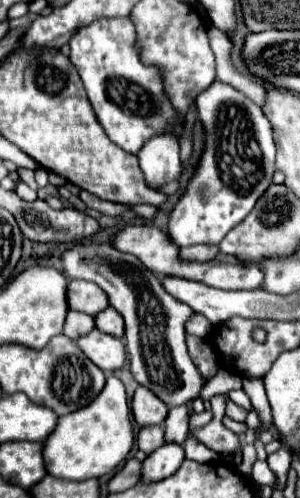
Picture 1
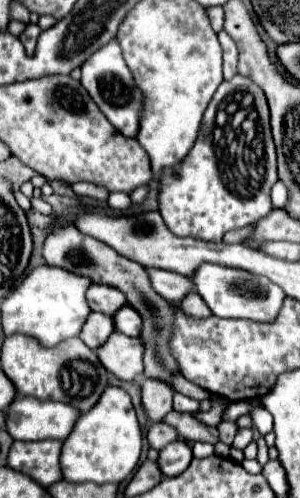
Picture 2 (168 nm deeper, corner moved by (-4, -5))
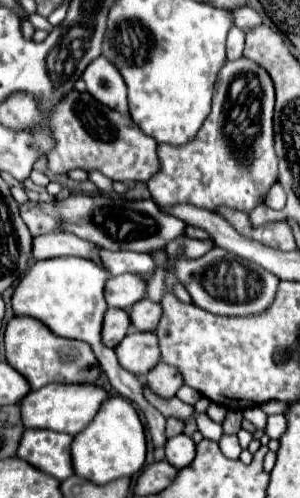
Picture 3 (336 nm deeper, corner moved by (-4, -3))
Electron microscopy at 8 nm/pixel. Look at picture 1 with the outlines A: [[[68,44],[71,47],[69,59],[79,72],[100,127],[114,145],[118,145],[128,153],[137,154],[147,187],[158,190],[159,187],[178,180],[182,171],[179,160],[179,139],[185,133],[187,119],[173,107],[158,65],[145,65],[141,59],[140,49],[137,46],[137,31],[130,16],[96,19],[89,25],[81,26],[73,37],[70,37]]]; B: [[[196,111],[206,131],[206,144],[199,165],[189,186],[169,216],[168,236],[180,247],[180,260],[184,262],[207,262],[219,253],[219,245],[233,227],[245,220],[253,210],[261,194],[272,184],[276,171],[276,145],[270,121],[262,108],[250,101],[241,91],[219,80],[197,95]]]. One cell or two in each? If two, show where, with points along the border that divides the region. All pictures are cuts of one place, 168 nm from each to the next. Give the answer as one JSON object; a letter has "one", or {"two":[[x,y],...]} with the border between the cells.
{"A":{"two":[[178,140],[169,131],[160,132],[154,135],[140,149],[138,154]]},"B":{"two":[[218,245],[191,244],[180,248]]}}

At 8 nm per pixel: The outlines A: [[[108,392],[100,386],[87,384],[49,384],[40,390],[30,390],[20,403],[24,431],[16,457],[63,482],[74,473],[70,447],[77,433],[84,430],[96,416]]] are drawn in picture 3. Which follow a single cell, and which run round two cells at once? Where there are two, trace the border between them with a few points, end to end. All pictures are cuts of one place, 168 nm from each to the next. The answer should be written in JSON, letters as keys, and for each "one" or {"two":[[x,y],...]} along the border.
{"A":{"two":[[24,429],[46,428],[69,433],[73,436]]}}

